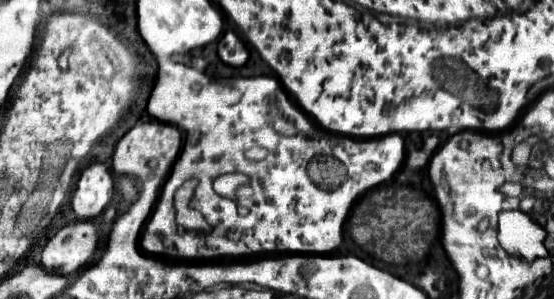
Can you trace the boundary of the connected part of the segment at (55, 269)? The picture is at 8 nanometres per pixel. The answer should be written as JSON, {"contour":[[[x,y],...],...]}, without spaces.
{"contour":[[[91,220],[67,224],[43,248],[41,264],[53,274],[69,276],[87,264],[97,244],[99,232]]]}

